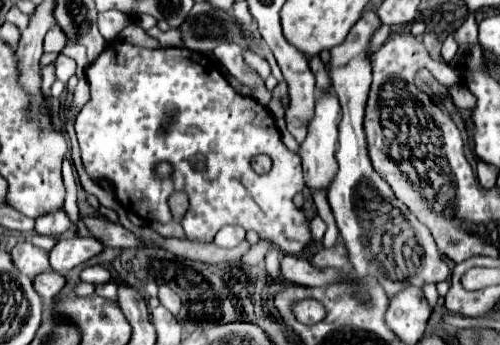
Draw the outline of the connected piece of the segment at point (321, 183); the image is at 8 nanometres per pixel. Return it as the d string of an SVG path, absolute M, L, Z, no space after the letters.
M323 89L317 93L317 103L315 103L315 113L313 119L309 123L309 131L305 141L301 143L299 155L303 159L303 173L305 173L305 183L309 189L327 189L335 171L337 171L337 163L335 163L335 149L337 149L337 125L341 119L341 105L339 99L335 97L335 93L331 89Z

